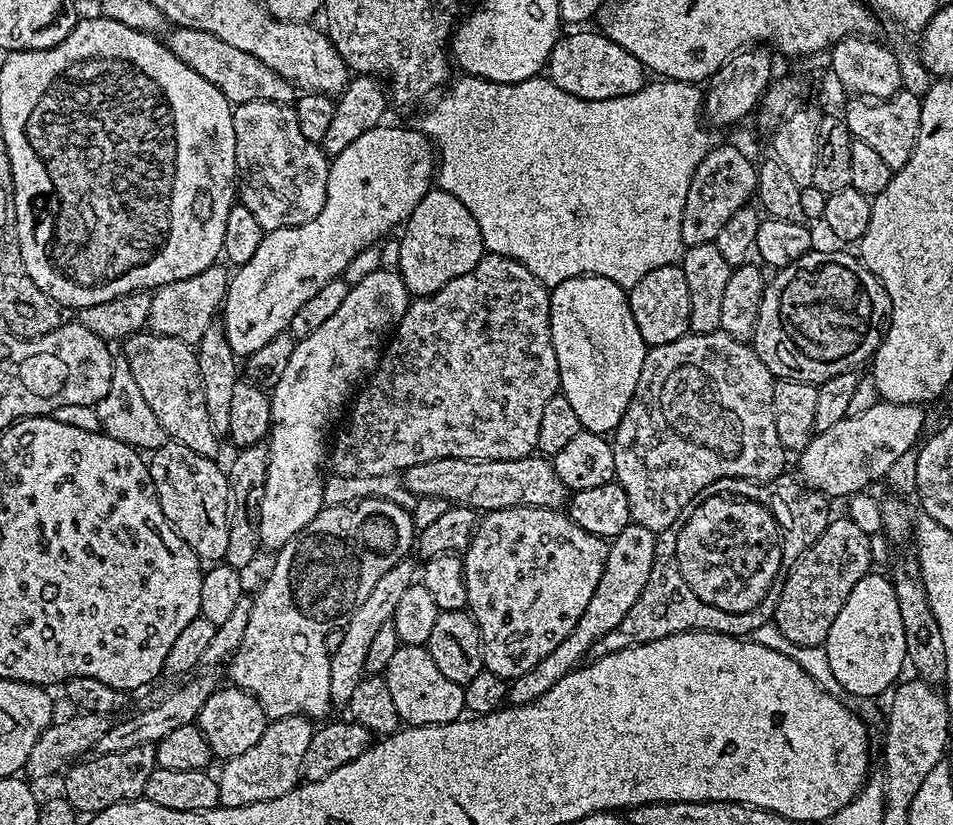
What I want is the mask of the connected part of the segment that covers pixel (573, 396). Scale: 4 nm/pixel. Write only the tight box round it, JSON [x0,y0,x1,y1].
[548,278,648,433]

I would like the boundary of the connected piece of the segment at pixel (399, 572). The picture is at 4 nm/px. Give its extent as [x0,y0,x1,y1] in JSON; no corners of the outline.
[330,558,418,709]

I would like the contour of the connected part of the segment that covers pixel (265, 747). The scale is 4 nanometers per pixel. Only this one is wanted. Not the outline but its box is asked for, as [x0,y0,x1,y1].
[218,716,313,808]

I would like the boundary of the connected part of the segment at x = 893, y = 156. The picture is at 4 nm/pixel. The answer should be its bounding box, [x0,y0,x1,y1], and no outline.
[842,90,921,170]

